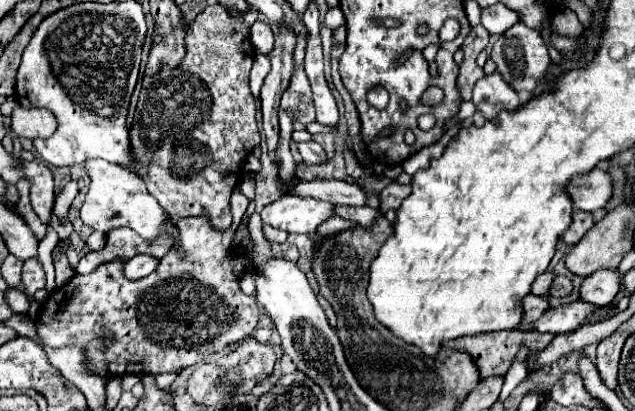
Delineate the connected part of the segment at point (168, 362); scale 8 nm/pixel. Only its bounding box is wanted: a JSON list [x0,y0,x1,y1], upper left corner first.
[36,189,258,383]

